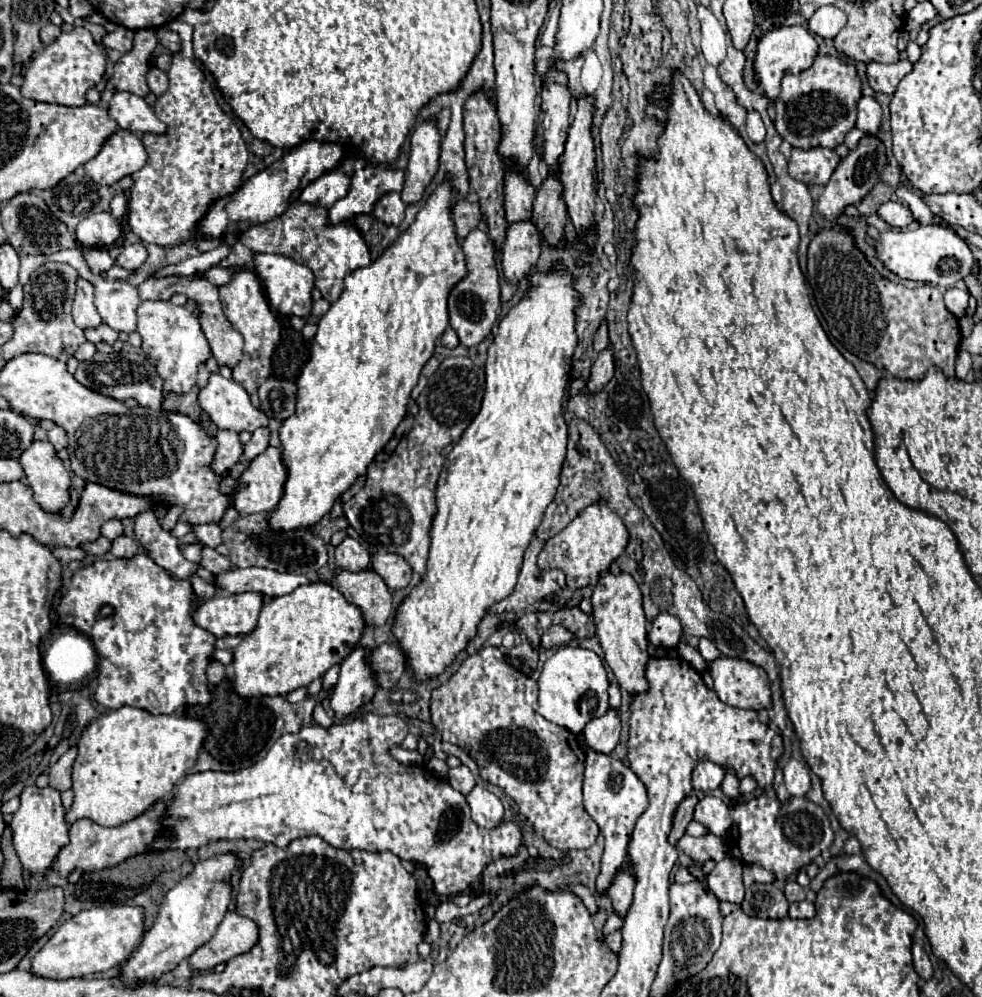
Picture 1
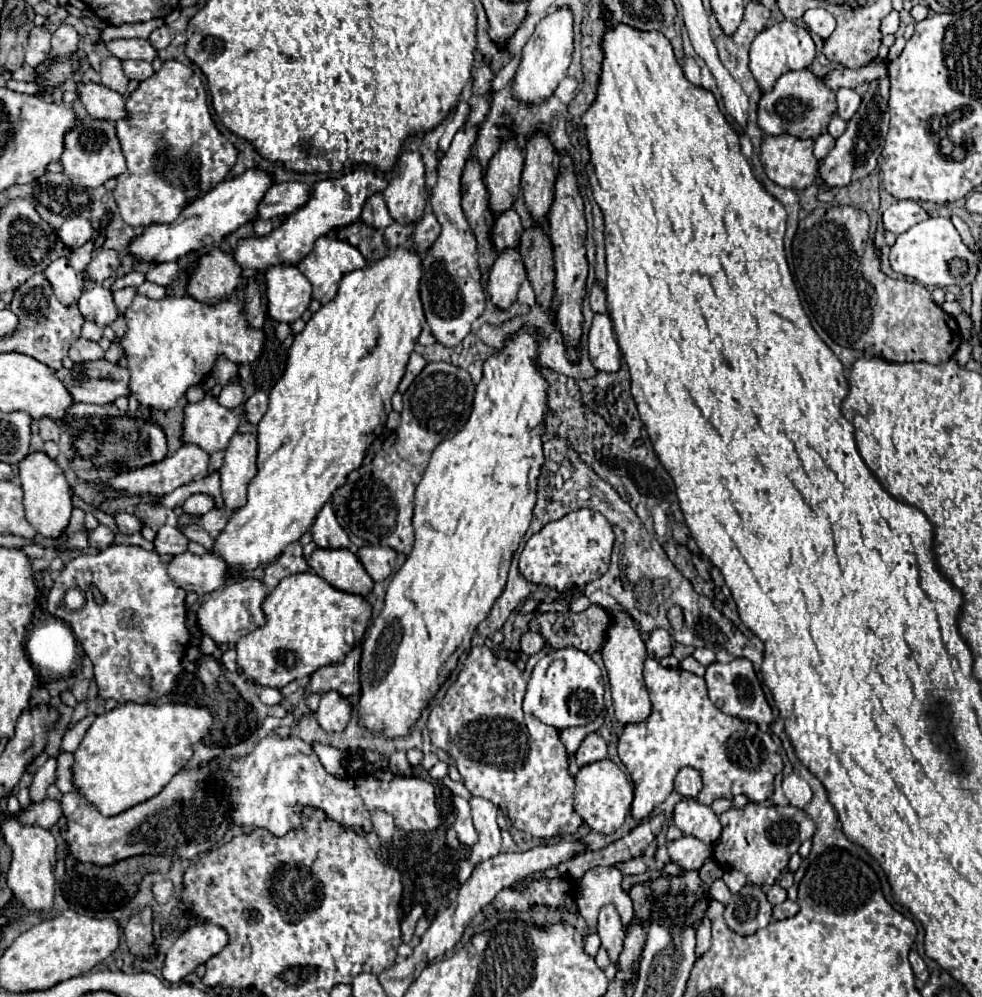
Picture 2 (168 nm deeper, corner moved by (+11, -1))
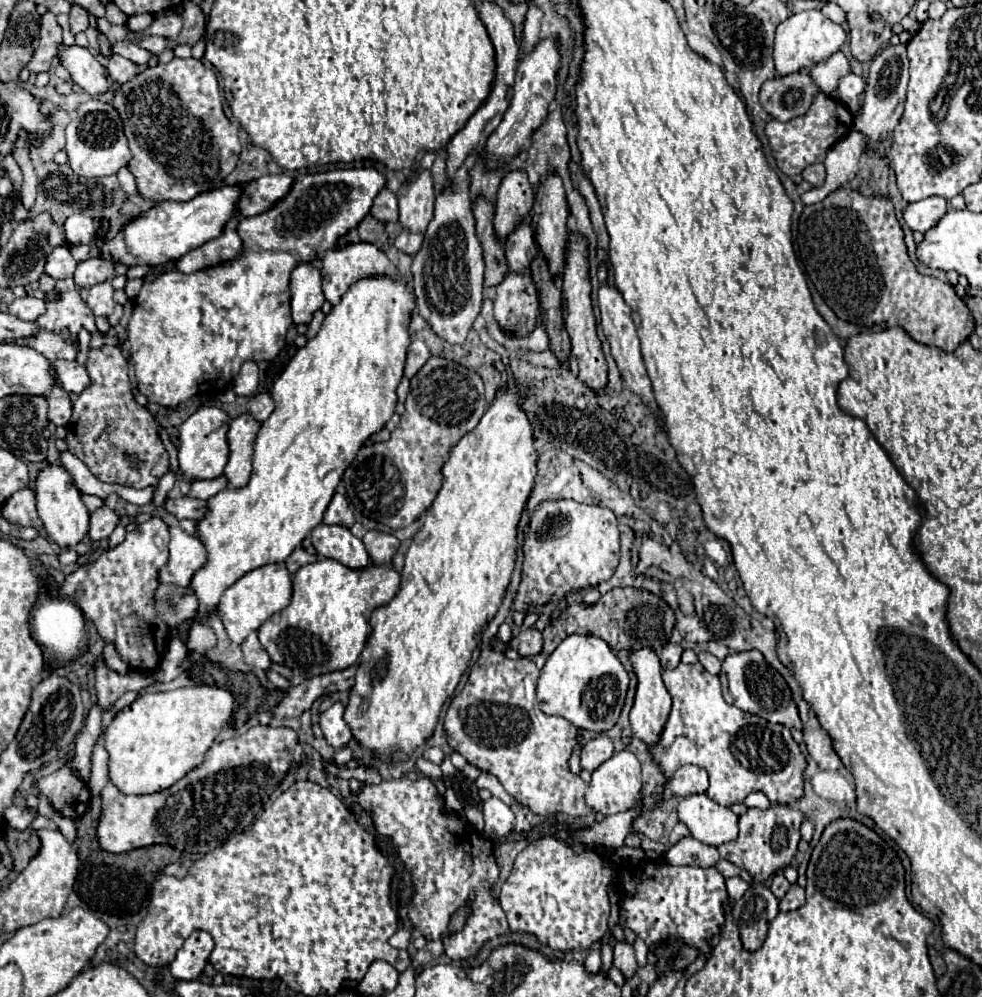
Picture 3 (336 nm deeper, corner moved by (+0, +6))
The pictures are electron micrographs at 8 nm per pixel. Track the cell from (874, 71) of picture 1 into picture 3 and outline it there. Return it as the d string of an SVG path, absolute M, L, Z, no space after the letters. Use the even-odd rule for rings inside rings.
M835 52L831 58L827 58L827 60L819 62L819 64L815 64L815 66L811 68L809 76L811 76L813 84L815 84L821 92L831 94L833 90L837 90L839 78L841 78L843 74L847 74L847 72L851 72L849 60L845 58L843 52Z

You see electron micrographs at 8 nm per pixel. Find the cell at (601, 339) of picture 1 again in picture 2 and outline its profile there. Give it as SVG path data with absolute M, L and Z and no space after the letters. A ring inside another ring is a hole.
M594 283L592 293L590 293L590 307L594 313L606 313L606 295L596 283Z

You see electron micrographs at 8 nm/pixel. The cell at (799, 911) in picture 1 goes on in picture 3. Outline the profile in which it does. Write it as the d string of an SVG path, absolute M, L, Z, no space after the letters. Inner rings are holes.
M793 884L793 886L789 888L789 892L781 898L779 910L781 910L781 912L797 910L799 906L803 906L803 902L805 902L805 888L801 888L799 884Z

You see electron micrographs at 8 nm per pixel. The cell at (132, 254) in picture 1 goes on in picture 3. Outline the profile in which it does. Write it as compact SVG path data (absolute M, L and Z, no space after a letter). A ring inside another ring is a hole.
M89 258L77 264L77 270L73 274L73 280L79 288L91 288L93 284L105 282L109 278L113 278L113 262L107 262L103 258Z

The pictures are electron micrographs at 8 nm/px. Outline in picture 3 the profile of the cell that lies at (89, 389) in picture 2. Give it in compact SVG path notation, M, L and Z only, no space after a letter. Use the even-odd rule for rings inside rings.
M55 360L51 362L51 372L53 372L55 384L59 384L67 392L81 394L89 386L89 376L85 366L79 366L77 362Z

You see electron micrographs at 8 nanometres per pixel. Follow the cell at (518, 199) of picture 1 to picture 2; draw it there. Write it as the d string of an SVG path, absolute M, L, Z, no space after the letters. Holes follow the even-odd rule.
M514 209L502 211L496 217L496 223L492 227L492 241L496 249L506 249L506 247L518 247L520 233L524 231L520 215Z

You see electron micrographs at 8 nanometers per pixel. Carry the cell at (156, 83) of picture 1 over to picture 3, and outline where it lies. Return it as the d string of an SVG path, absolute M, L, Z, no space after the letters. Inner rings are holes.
M129 40L115 42L111 48L113 48L115 54L119 54L119 56L123 56L123 58L135 62L135 64L147 64L149 58L151 58L151 54L147 50L139 48L135 42L129 42Z

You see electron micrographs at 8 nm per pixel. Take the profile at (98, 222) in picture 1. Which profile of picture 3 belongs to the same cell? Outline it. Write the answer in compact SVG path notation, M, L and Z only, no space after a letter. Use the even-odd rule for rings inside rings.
M73 214L71 218L65 220L63 232L65 232L67 244L71 244L71 246L89 244L95 236L95 226L93 226L91 218L87 218L83 214Z

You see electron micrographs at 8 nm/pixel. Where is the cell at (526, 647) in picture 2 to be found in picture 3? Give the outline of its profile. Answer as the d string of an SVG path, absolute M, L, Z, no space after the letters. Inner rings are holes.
M529 628L529 630L521 630L517 636L511 638L509 642L511 648L515 648L519 652L519 656L535 656L541 652L543 648L543 636L539 630Z

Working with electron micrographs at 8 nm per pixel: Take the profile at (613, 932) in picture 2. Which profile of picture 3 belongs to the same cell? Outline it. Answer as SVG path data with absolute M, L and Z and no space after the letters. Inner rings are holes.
M617 942L613 948L613 964L621 970L621 974L625 976L625 980L629 980L631 976L635 976L637 972L637 960L635 960L635 952L633 946L627 942Z

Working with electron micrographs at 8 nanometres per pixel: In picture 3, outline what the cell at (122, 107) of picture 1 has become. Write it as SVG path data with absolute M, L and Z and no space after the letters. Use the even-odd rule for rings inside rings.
M61 44L57 58L65 66L65 70L71 74L71 80L91 96L99 96L109 88L105 78L105 68L97 62L97 58L87 48L77 44L73 46Z

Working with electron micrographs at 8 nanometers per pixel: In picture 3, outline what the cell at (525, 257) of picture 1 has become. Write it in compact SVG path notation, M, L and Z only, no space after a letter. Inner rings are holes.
M509 272L497 286L495 296L495 320L499 328L515 336L527 336L533 332L537 318L539 300L531 272Z

